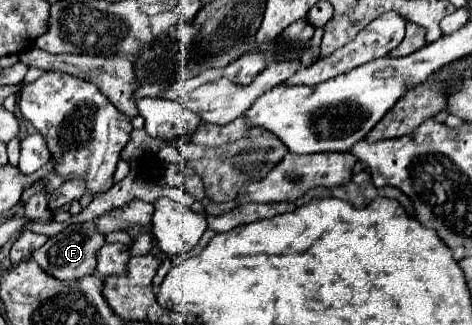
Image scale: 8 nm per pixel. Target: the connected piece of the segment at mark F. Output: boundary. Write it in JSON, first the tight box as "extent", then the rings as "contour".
{"extent":[32,221,106,281],"contour":[[[88,221],[84,225],[68,225],[64,231],[60,231],[58,235],[50,237],[44,247],[36,249],[32,253],[32,259],[46,271],[50,273],[52,277],[58,277],[58,279],[66,279],[66,281],[72,281],[72,279],[78,279],[78,277],[84,277],[88,273],[94,273],[96,271],[96,251],[106,243],[104,235],[98,231],[98,225],[96,221]]]}

